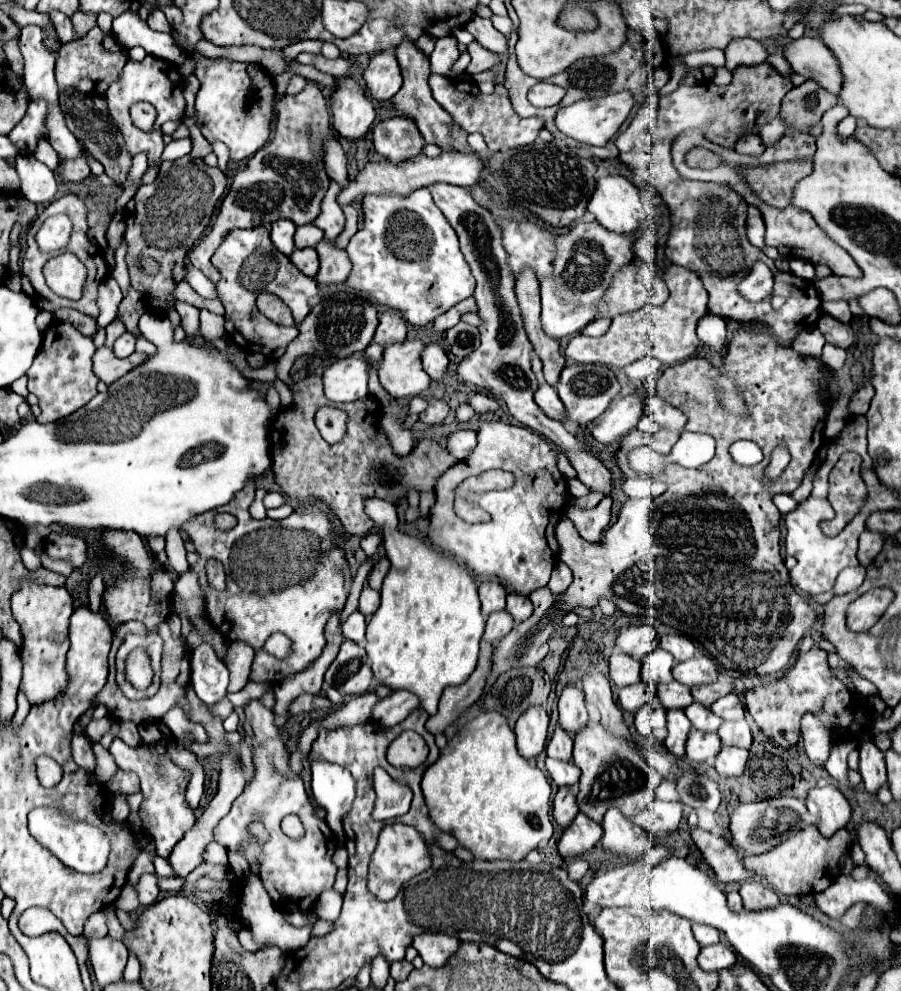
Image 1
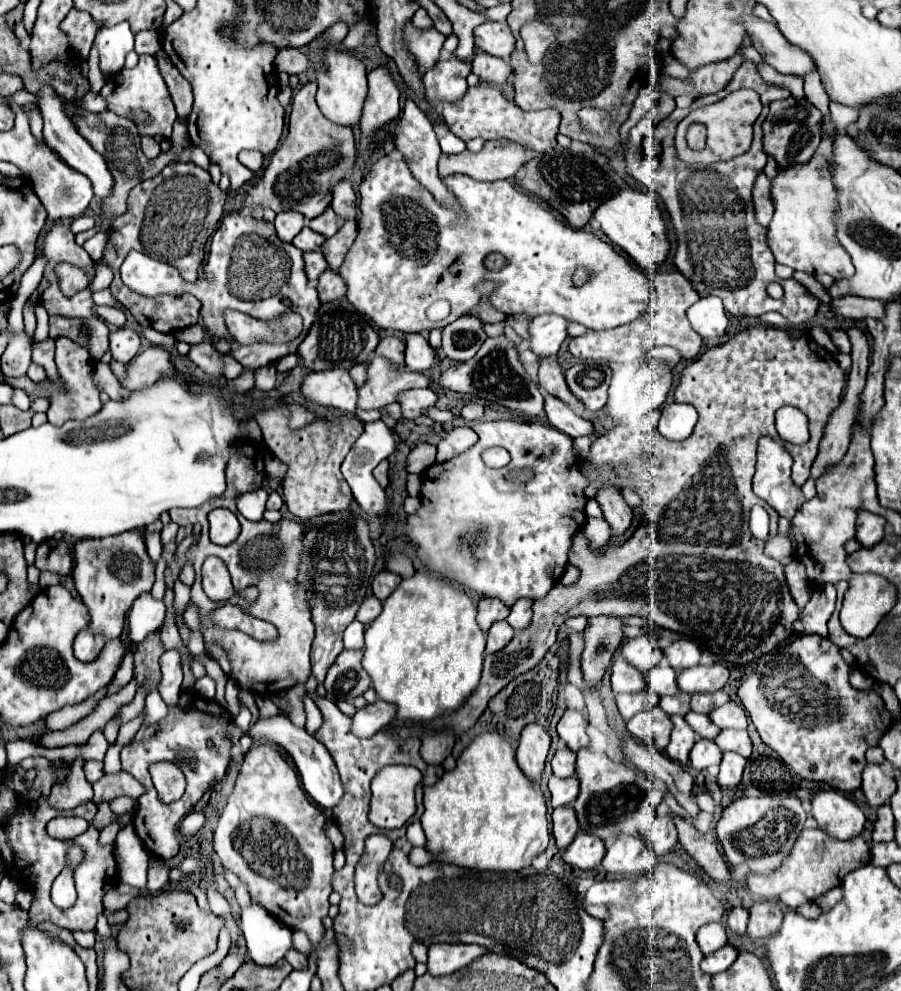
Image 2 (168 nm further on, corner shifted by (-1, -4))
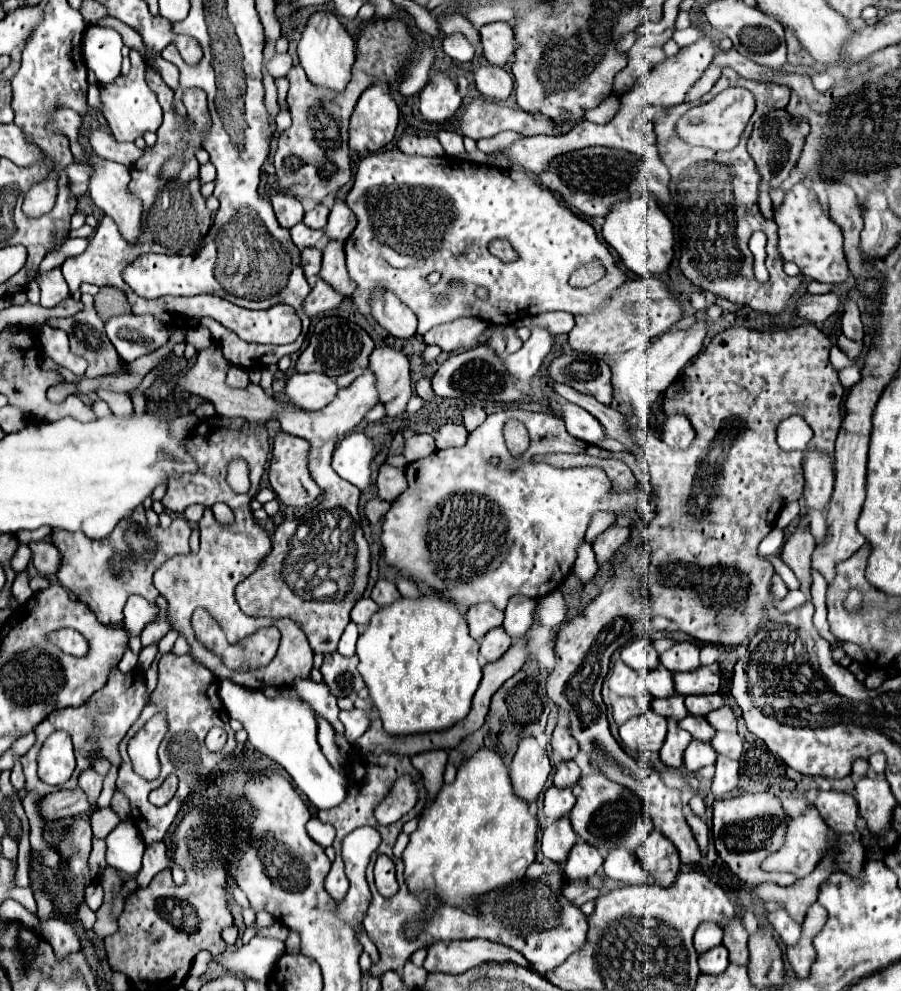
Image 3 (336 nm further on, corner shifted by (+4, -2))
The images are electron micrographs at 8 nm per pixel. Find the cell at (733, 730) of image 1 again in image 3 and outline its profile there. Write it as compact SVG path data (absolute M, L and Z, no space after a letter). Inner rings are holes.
M717 732L711 740L711 746L717 750L717 754L725 754L733 760L739 760L743 754L743 738L737 732Z

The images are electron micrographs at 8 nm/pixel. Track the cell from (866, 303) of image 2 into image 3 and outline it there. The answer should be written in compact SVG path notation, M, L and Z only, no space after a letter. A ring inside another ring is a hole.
M833 292L829 294L805 294L799 304L799 316L817 324L817 322L825 322L827 318L831 318L839 308L841 308L841 298Z

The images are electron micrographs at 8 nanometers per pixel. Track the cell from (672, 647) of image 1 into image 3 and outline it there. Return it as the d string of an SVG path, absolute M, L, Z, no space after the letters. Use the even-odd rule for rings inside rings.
M677 642L673 648L663 652L661 664L671 672L689 672L699 668L699 648L693 642Z

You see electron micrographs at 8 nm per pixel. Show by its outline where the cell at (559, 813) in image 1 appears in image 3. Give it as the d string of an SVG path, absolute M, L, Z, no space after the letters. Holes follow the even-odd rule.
M559 818L557 822L549 824L543 830L543 838L541 838L541 850L543 854L553 860L553 862L565 862L569 850L573 848L573 844L577 842L577 836L571 828L569 818Z

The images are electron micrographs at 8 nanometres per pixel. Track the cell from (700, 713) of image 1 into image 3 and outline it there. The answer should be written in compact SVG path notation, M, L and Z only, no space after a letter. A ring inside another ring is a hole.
M687 714L679 726L683 730L687 730L695 740L701 740L701 742L709 742L715 734L713 726L709 726L709 722L703 718L703 716L693 716L693 714Z

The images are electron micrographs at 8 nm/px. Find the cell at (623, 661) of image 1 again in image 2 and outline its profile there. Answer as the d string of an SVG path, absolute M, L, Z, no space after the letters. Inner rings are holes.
M616 658L612 664L612 690L618 692L642 692L646 688L644 674L634 666L626 664L626 660Z

